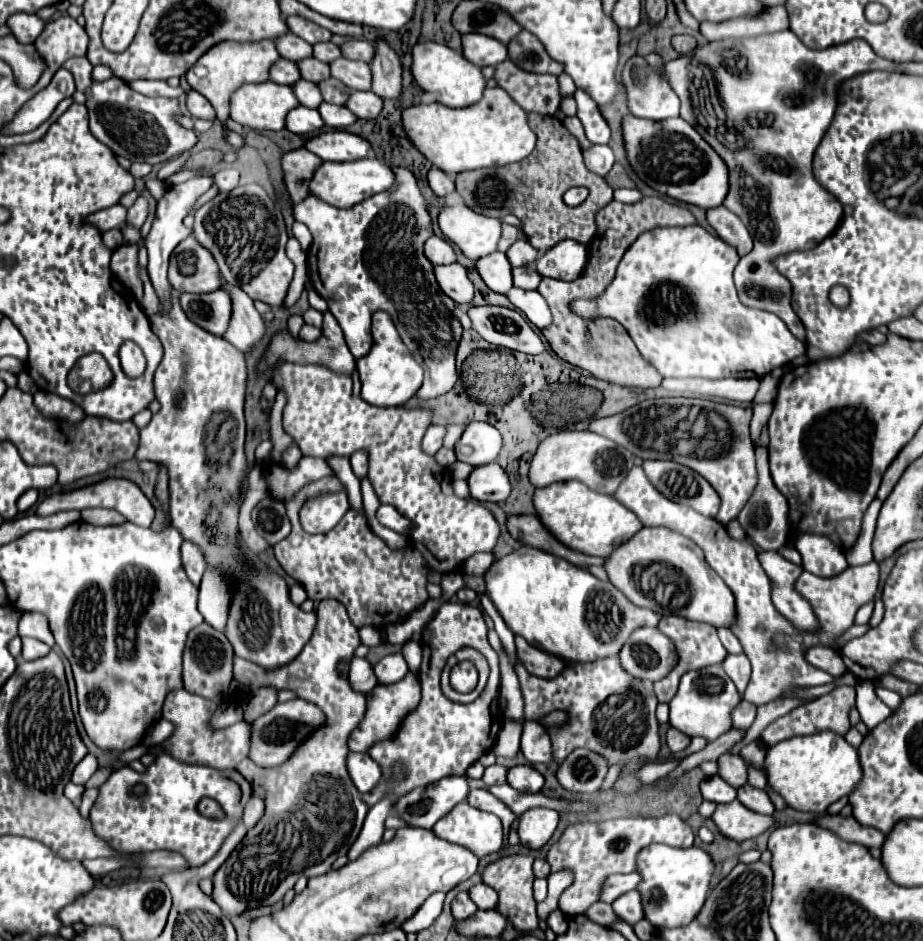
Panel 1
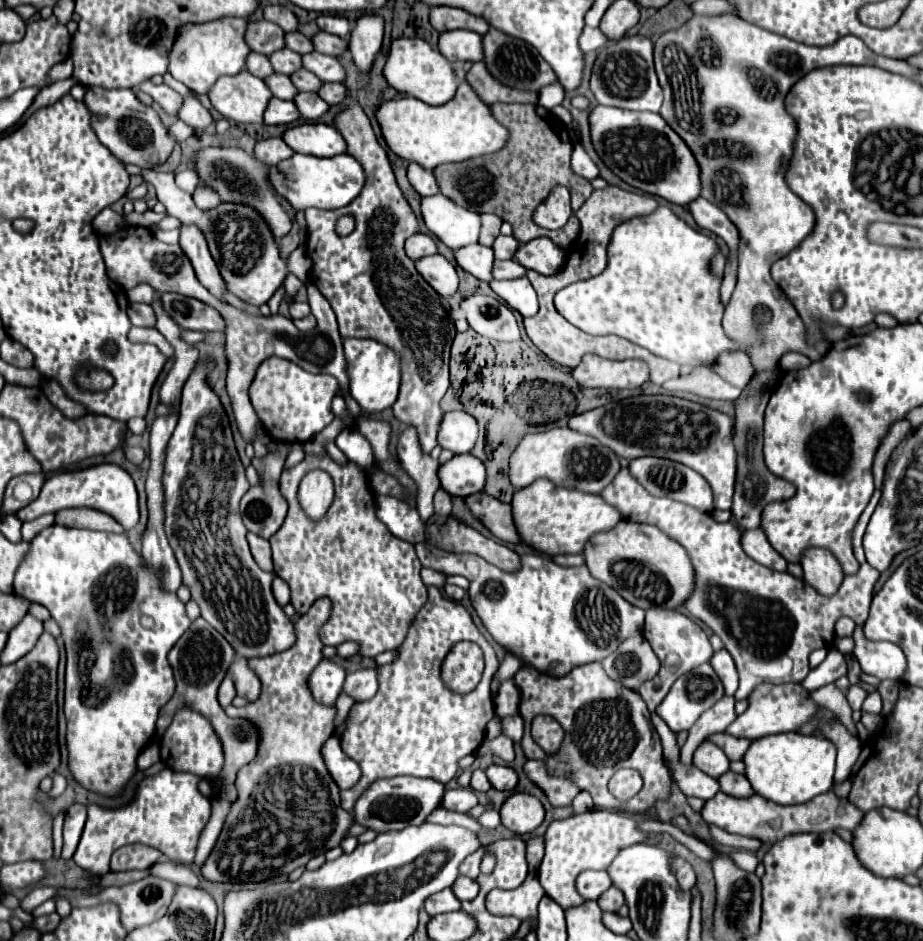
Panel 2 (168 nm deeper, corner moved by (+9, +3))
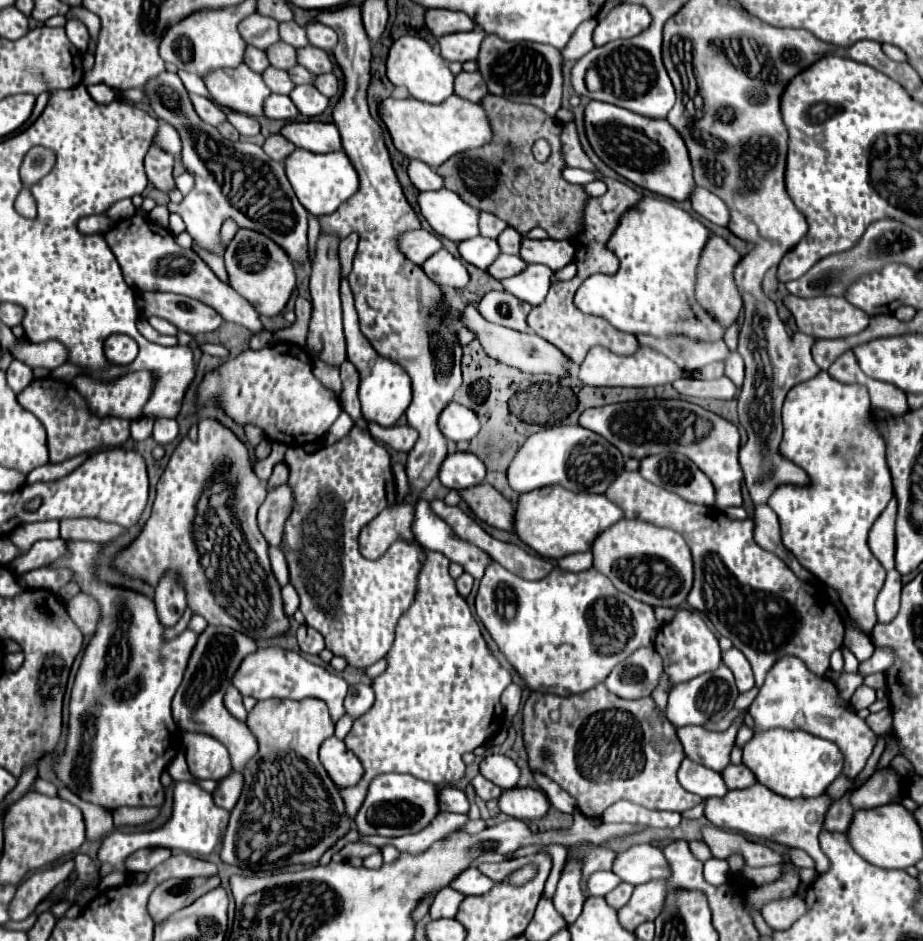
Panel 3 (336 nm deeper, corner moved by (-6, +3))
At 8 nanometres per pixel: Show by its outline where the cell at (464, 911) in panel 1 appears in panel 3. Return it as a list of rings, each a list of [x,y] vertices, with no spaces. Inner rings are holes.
[[[443,887],[437,891],[433,903],[431,903],[431,919],[441,919],[441,917],[455,917],[459,903],[463,901],[463,895],[451,887]]]

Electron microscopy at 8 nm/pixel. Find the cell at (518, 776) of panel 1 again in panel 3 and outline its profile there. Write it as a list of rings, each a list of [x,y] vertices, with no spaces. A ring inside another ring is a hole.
[[[491,753],[479,763],[479,771],[485,779],[495,783],[501,789],[511,789],[517,785],[519,779],[519,767],[505,755]]]

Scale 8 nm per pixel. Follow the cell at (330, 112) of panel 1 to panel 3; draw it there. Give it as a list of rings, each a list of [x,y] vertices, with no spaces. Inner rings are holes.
[[[295,85],[293,91],[289,93],[289,97],[295,103],[295,107],[299,109],[299,113],[305,117],[315,117],[315,115],[323,113],[329,103],[329,99],[319,95],[319,91],[315,91],[313,85]]]

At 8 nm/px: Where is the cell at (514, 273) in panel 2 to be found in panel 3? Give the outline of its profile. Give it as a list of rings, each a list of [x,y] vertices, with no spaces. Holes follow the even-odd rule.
[[[499,255],[499,257],[491,263],[491,267],[487,269],[487,273],[489,273],[491,277],[495,277],[495,279],[505,279],[505,277],[511,277],[511,275],[523,271],[525,265],[527,265],[527,263],[521,261],[521,259],[515,257],[515,255]]]

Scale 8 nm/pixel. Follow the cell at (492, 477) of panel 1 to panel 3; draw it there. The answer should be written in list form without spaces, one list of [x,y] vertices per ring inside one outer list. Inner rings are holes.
[[[449,453],[439,469],[439,481],[447,489],[467,489],[473,485],[483,483],[485,479],[485,465],[473,453]]]

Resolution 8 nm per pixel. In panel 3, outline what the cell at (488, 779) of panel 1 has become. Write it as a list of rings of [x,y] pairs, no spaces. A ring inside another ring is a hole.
[[[477,775],[473,781],[471,781],[473,789],[475,789],[475,795],[483,801],[491,801],[491,799],[497,799],[501,795],[501,789],[497,785],[493,785],[491,781],[483,779],[481,775]]]

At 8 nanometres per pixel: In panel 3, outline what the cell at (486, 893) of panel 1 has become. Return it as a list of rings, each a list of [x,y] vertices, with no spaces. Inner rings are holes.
[[[469,867],[451,881],[451,887],[463,895],[483,895],[493,887],[493,883],[479,869]]]

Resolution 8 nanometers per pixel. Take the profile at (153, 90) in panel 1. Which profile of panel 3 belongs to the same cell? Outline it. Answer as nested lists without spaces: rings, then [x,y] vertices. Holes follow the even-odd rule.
[[[191,95],[191,101],[193,101],[193,107],[195,107],[197,115],[199,115],[205,123],[217,127],[217,125],[221,125],[221,123],[227,119],[225,113],[223,113],[223,109],[221,109],[217,103],[213,103],[211,99],[201,97],[201,95]]]

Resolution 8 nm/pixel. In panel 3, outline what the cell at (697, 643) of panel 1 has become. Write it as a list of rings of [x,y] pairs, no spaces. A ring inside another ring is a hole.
[[[677,611],[675,619],[661,627],[655,639],[655,649],[663,659],[663,669],[671,677],[671,683],[683,683],[697,675],[715,671],[721,665],[721,649],[717,643],[717,637],[711,633],[711,629],[705,625],[705,621],[699,617],[699,613],[693,611]]]

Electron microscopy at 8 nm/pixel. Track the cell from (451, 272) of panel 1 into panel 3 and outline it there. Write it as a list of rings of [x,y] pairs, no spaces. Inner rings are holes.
[[[439,249],[435,255],[431,255],[427,263],[421,265],[421,269],[431,281],[435,281],[441,287],[463,289],[469,281],[465,265],[459,259],[455,259],[447,249]]]

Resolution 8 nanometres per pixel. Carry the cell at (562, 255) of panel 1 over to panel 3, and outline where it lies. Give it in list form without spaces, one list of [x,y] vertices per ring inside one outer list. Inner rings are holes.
[[[521,239],[521,251],[519,257],[525,263],[543,263],[551,267],[553,271],[561,269],[563,265],[571,263],[575,255],[575,249],[569,241],[555,241],[555,239]]]

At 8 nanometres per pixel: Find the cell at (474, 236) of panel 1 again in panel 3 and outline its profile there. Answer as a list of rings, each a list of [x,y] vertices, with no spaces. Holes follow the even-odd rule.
[[[449,189],[419,193],[417,205],[431,229],[445,239],[459,243],[479,235],[479,211]]]

